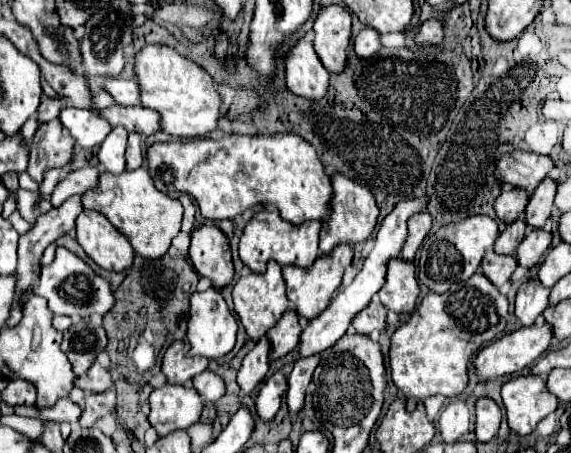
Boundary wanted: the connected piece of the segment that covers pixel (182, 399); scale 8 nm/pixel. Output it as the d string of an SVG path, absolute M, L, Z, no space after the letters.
M166 383L150 393L150 409L150 425L160 437L166 437L176 429L188 429L194 425L204 409L204 401L196 389Z

